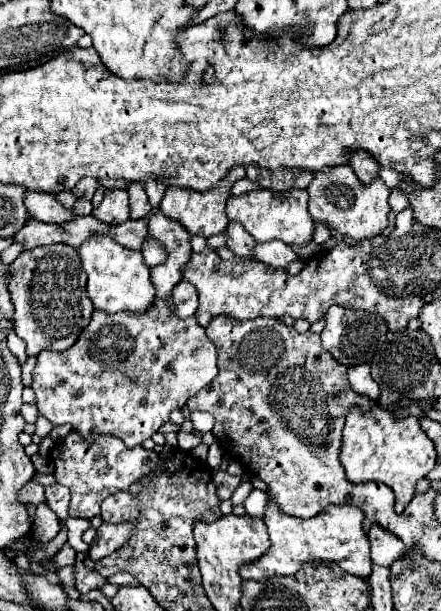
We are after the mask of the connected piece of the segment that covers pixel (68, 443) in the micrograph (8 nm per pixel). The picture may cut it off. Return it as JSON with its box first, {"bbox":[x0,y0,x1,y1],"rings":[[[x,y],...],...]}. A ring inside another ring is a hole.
{"bbox":[49,430,159,520],"rings":[[[71,430],[63,442],[51,448],[49,458],[55,464],[53,474],[57,482],[67,486],[71,492],[69,516],[87,518],[87,520],[99,514],[99,506],[109,494],[129,488],[133,482],[149,474],[153,466],[159,464],[159,456],[153,450],[145,450],[143,446],[127,448],[119,438],[113,438],[111,434],[107,436],[101,434],[92,445],[87,440],[83,440],[75,430]]]}

